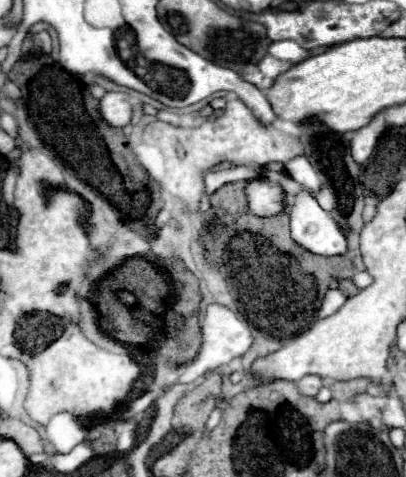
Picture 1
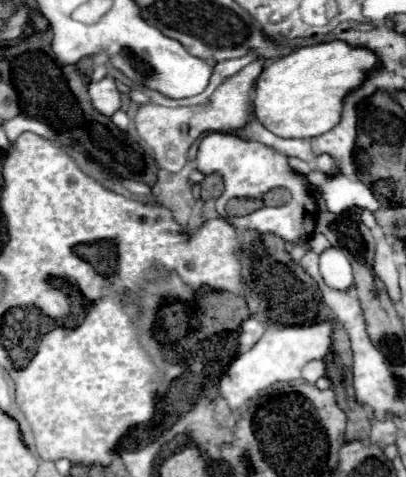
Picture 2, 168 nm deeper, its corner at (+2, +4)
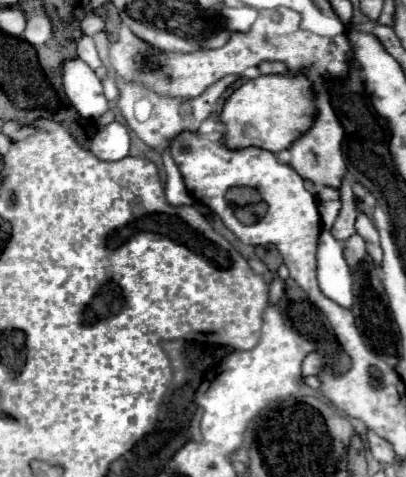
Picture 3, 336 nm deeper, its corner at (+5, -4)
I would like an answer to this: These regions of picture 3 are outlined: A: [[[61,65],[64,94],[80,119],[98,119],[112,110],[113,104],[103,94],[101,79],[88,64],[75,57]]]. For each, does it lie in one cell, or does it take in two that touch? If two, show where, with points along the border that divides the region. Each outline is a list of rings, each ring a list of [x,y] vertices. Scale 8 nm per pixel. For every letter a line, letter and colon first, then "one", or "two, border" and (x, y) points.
A: one

